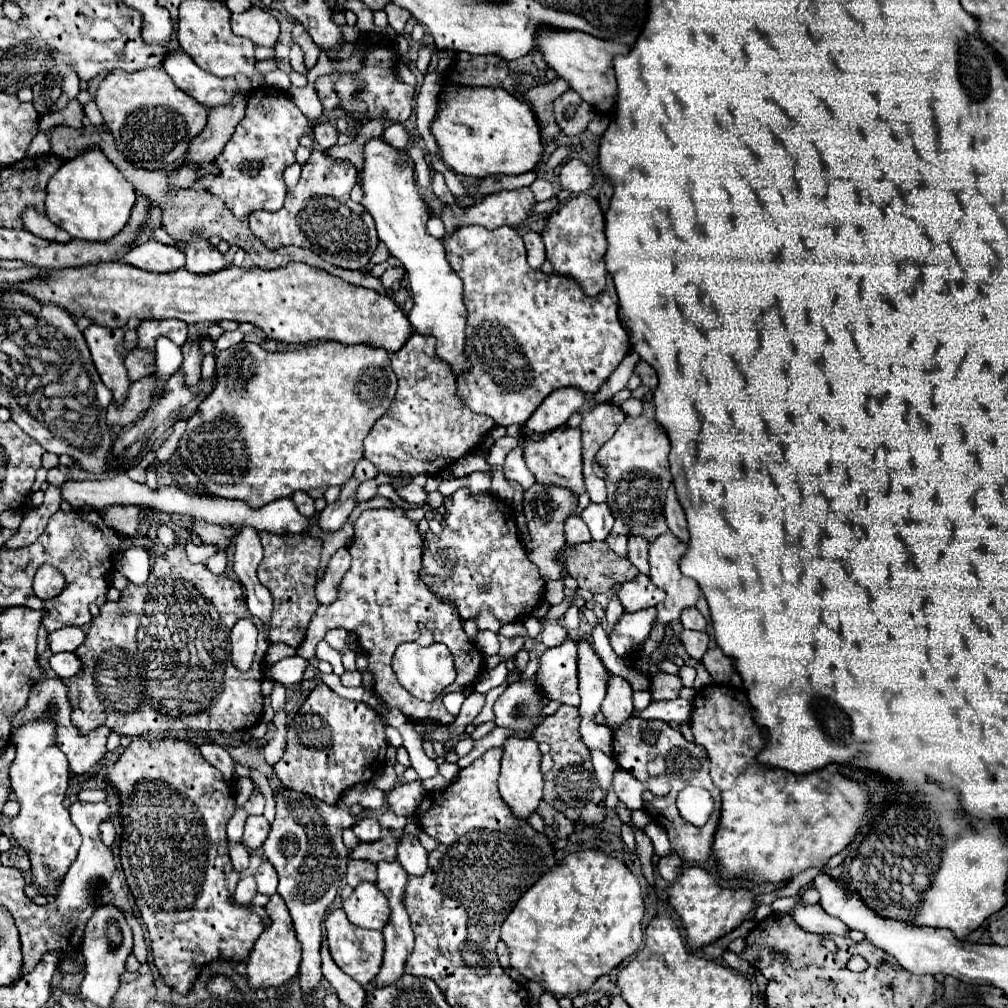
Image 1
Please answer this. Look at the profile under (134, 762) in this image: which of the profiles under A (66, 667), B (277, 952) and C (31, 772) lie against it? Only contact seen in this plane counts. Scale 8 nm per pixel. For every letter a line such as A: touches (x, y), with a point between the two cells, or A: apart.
A: apart
B: touches (261, 932)
C: apart

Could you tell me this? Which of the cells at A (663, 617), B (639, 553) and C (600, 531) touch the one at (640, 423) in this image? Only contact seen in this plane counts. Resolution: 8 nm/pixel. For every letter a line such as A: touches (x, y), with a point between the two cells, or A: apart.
A: touches (658, 536)
B: touches (640, 537)
C: touches (610, 510)

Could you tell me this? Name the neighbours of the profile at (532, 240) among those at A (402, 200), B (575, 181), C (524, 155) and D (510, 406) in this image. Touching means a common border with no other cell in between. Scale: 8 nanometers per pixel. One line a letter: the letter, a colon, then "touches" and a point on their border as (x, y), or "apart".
A: apart
B: apart
C: apart
D: touches (526, 255)

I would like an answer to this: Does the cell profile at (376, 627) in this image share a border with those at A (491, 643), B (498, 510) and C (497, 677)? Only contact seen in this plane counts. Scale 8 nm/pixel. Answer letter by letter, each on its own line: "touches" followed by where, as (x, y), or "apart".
A: touches (478, 648)
B: touches (422, 540)
C: touches (477, 678)

